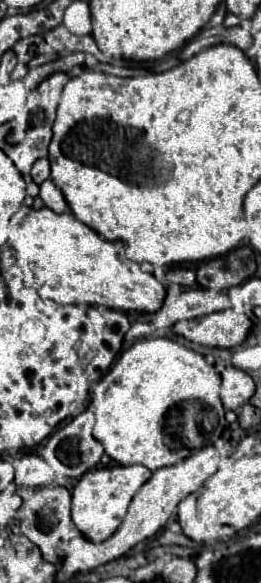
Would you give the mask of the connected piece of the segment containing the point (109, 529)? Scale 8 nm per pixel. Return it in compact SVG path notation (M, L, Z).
M117 465L87 471L71 495L71 523L91 543L101 543L111 537L123 523L129 505L139 491L139 487L151 479L151 471L143 465Z

